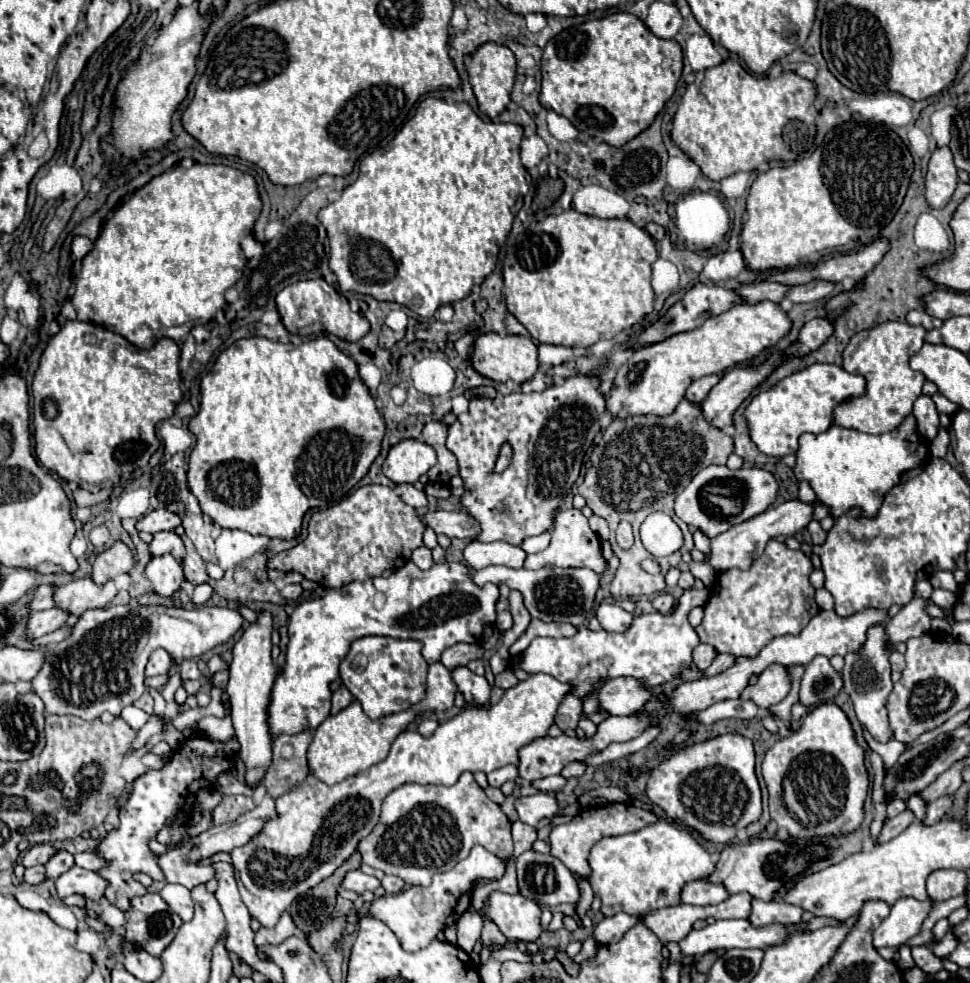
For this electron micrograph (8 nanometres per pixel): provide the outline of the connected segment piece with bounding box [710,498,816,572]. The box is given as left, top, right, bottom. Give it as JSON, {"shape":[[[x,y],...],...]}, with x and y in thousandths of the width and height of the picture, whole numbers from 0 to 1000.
{"shape":[[[823,507],[819,509],[810,509],[806,511],[804,515],[794,515],[790,521],[769,529],[769,531],[763,531],[759,535],[755,535],[753,539],[740,543],[736,549],[734,549],[734,566],[732,566],[732,574],[736,576],[738,582],[746,582],[751,578],[763,578],[763,580],[771,580],[771,576],[775,574],[777,568],[781,568],[786,562],[788,562],[788,555],[794,547],[812,547],[812,545],[819,545],[823,543],[827,537],[833,535],[833,531],[837,529],[837,523],[839,523],[839,515],[841,511],[837,513],[831,513]]]}

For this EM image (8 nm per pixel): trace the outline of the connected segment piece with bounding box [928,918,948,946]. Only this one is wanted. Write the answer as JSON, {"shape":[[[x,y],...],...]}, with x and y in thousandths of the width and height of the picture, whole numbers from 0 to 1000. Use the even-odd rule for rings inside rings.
{"shape":[[[975,934],[967,936],[967,938],[963,940],[963,944],[961,944],[961,956],[957,958],[957,962],[965,962],[965,958],[971,956],[971,952],[975,950],[975,946],[977,946],[977,936],[975,936]]]}

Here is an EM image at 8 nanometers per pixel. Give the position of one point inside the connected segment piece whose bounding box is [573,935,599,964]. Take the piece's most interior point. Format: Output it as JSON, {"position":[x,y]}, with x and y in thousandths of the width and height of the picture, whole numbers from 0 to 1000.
{"position":[607,964]}

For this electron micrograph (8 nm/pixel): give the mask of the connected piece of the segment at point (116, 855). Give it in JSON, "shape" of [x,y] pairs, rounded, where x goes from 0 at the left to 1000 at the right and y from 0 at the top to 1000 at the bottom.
{"shape":[[[200,747],[179,763],[179,767],[171,773],[167,781],[151,783],[146,789],[138,793],[132,814],[122,826],[122,840],[109,846],[109,850],[103,855],[99,863],[99,871],[109,877],[109,881],[103,883],[101,889],[113,897],[109,909],[113,911],[111,916],[115,920],[124,922],[126,926],[132,926],[134,916],[140,911],[140,887],[148,887],[157,895],[171,893],[169,885],[163,881],[163,869],[155,865],[153,857],[159,855],[171,838],[194,840],[196,832],[192,824],[192,814],[196,810],[202,810],[206,804],[223,802],[225,791],[239,781],[239,775],[241,771],[245,771],[245,767],[247,757],[243,749],[233,755],[225,755],[210,751],[208,747]]]}

